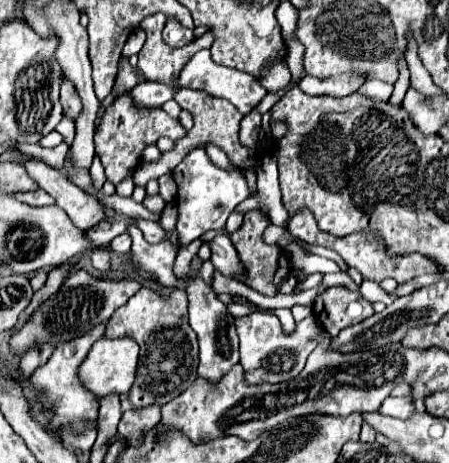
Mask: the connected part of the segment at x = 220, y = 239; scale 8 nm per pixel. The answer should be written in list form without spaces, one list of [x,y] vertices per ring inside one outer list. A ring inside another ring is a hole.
[[[218,234],[210,242],[210,250],[212,250],[212,262],[216,270],[220,270],[224,276],[234,276],[234,272],[242,270],[242,266],[236,266],[236,250],[228,234]]]

